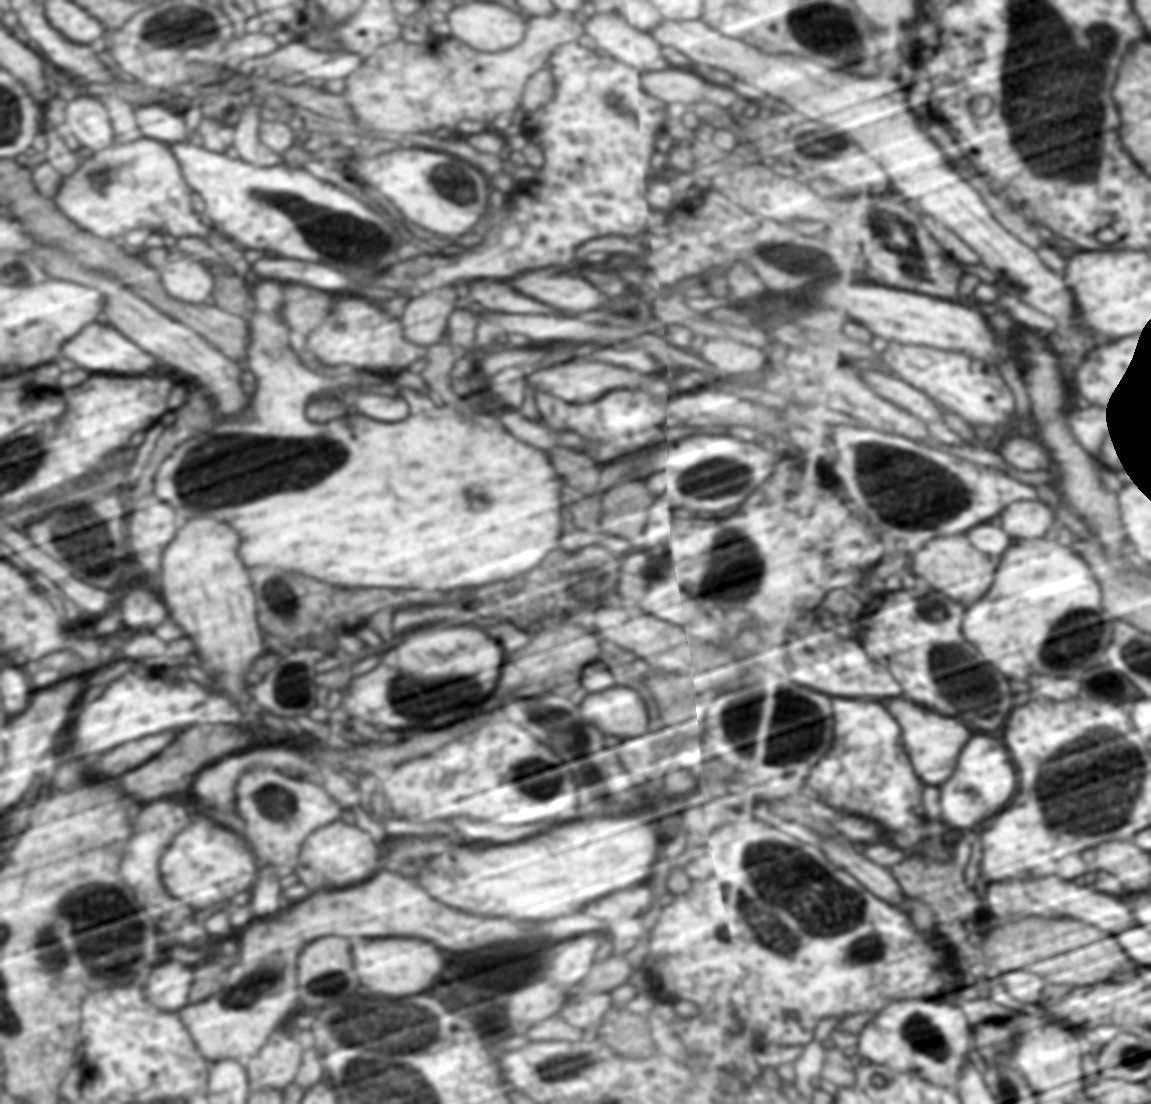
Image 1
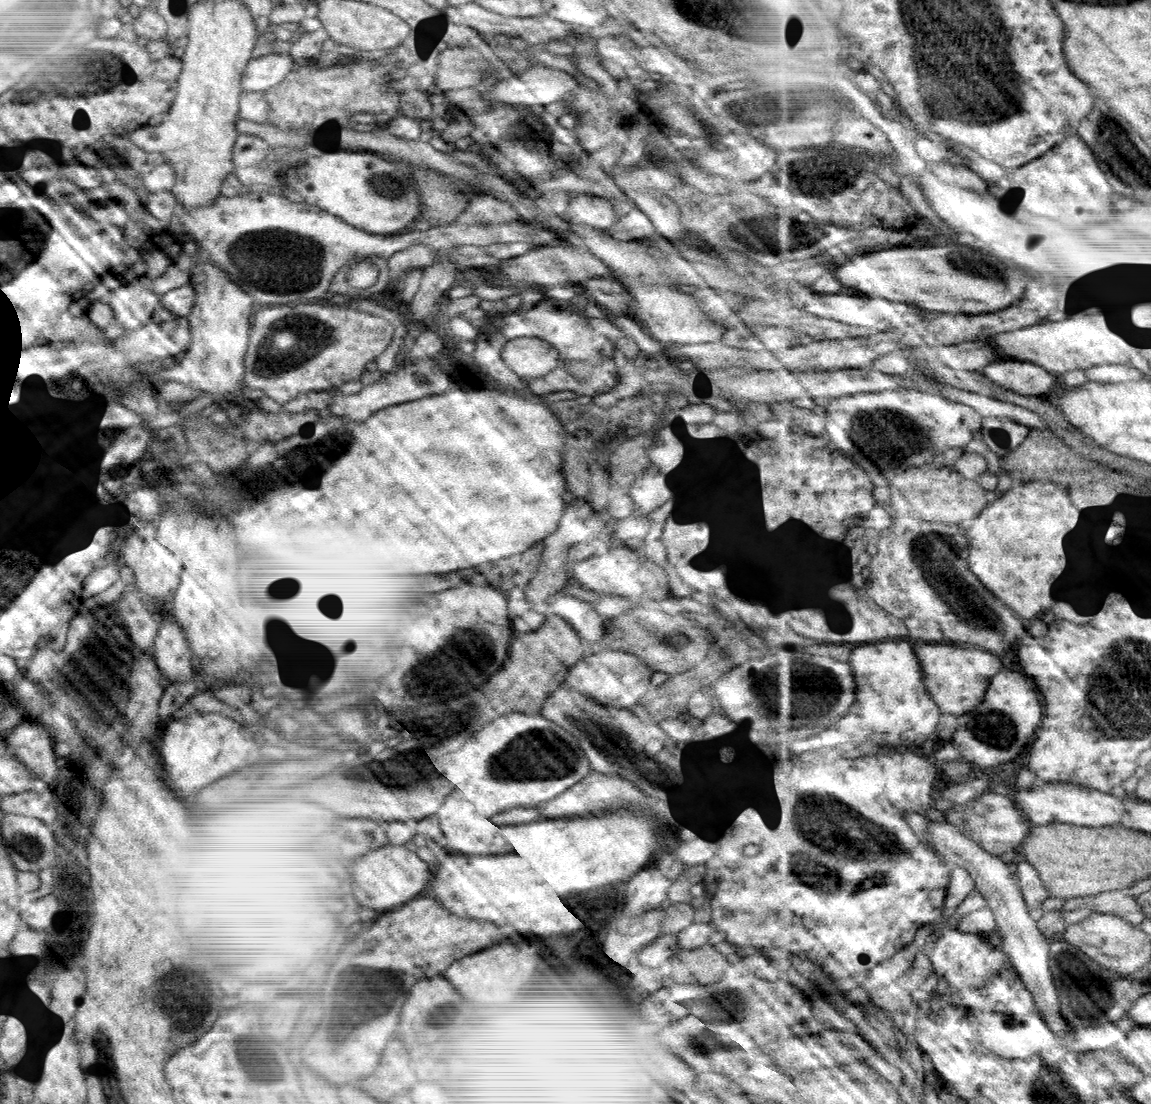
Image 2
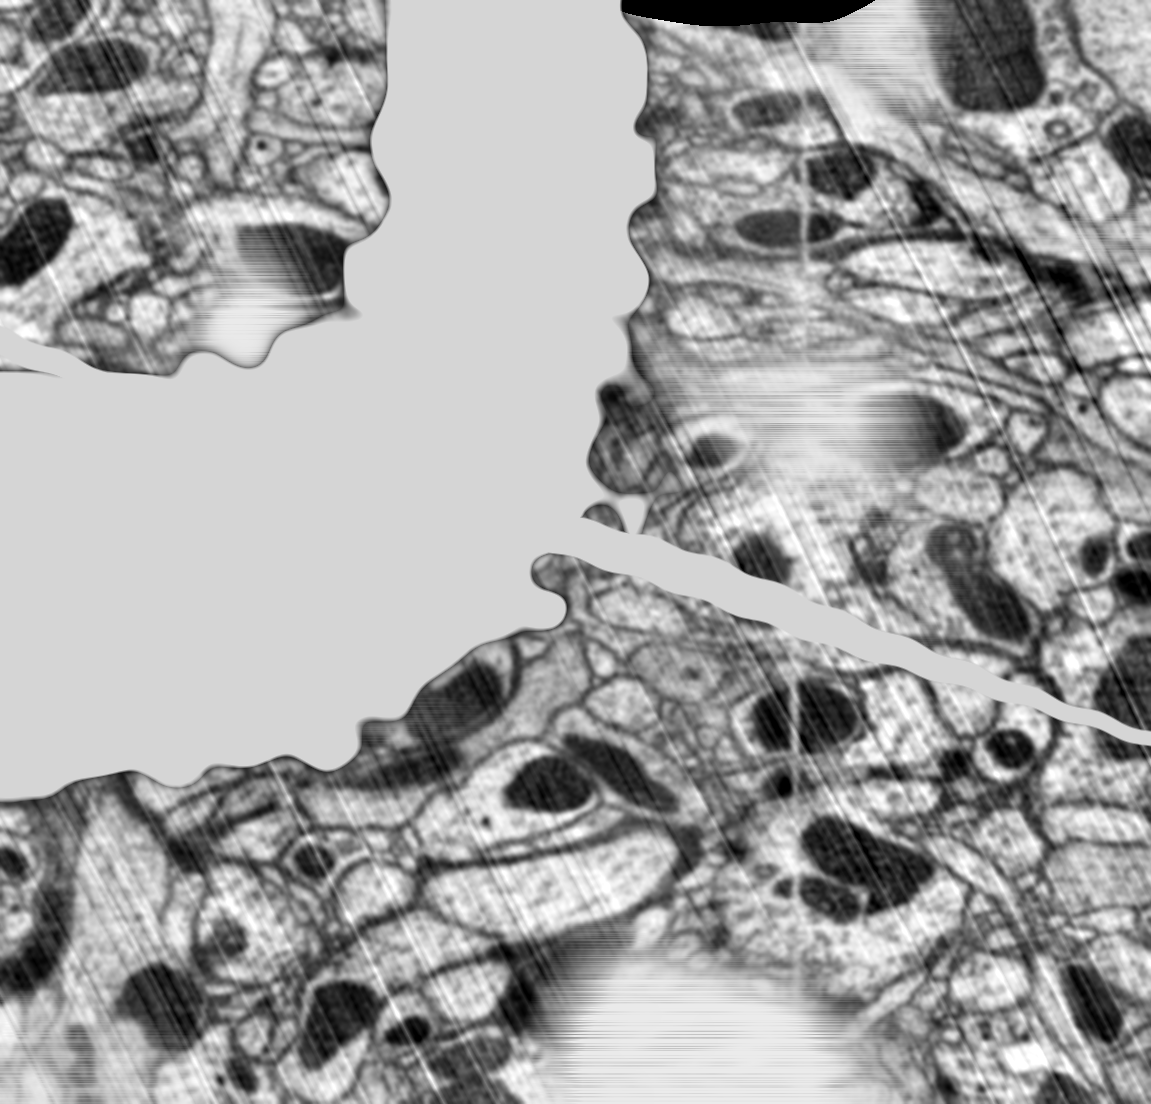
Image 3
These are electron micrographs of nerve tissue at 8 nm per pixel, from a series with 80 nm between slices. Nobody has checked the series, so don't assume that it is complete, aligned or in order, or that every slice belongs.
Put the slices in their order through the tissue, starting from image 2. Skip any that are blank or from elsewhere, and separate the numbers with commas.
2, 3, 1

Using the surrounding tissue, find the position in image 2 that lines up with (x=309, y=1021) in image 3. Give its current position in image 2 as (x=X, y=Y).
(x=331, y=1009)

